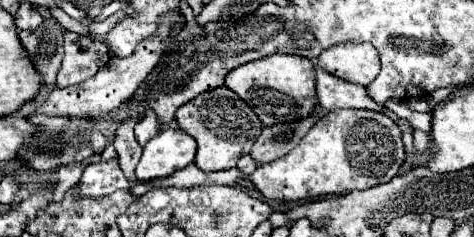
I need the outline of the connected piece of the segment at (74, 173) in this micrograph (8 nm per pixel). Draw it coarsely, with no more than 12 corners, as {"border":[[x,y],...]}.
{"border":[[100,154],[61,167],[53,201],[63,200],[65,192],[79,183],[84,169],[101,160]]}

